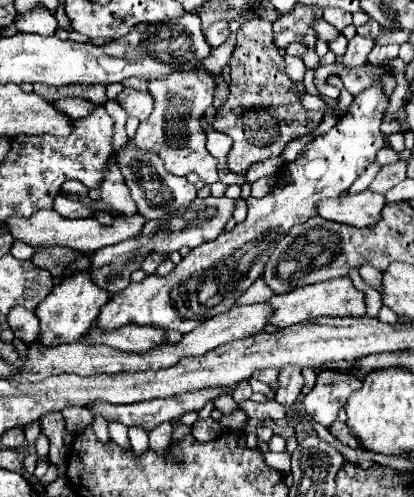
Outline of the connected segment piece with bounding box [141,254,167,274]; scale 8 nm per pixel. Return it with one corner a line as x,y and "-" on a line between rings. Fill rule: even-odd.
153,254
153,256
149,256
149,258
143,260
141,270
143,270
145,274
155,274
155,268
157,268
159,262
163,262
165,258
167,258
167,256
163,256
163,254

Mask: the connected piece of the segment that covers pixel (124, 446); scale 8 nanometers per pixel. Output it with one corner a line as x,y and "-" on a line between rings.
109,422
109,434
111,434
111,440
121,448
121,450
131,450
131,444
129,444
129,438
127,438
127,428
119,422

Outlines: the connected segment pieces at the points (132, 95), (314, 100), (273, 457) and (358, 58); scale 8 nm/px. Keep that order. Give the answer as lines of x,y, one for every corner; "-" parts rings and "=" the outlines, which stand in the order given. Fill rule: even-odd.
125,88
117,96
117,102
129,116
135,116
139,120
145,120
153,110
153,96
149,96
149,90
141,92
141,90
=
305,94
303,96
303,108
305,110
319,110
319,112
323,112
323,110
329,110
331,112
331,106
321,98
321,96
311,96
311,94
=
267,452
265,454
265,464
269,464
271,468
283,472
283,474
289,474
289,454
287,452
281,452
281,454
275,454
275,452
=
355,34
349,40
347,52
343,56
343,64
347,64
349,68
355,68
355,66
365,64
367,62
367,54
371,52
371,48
373,48
373,40
371,38
363,38
363,36

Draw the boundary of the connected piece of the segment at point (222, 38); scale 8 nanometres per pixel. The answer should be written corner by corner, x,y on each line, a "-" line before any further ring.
222,20
211,24
205,31
207,43
211,48
216,48
224,43
229,35
230,30
228,29
229,22

